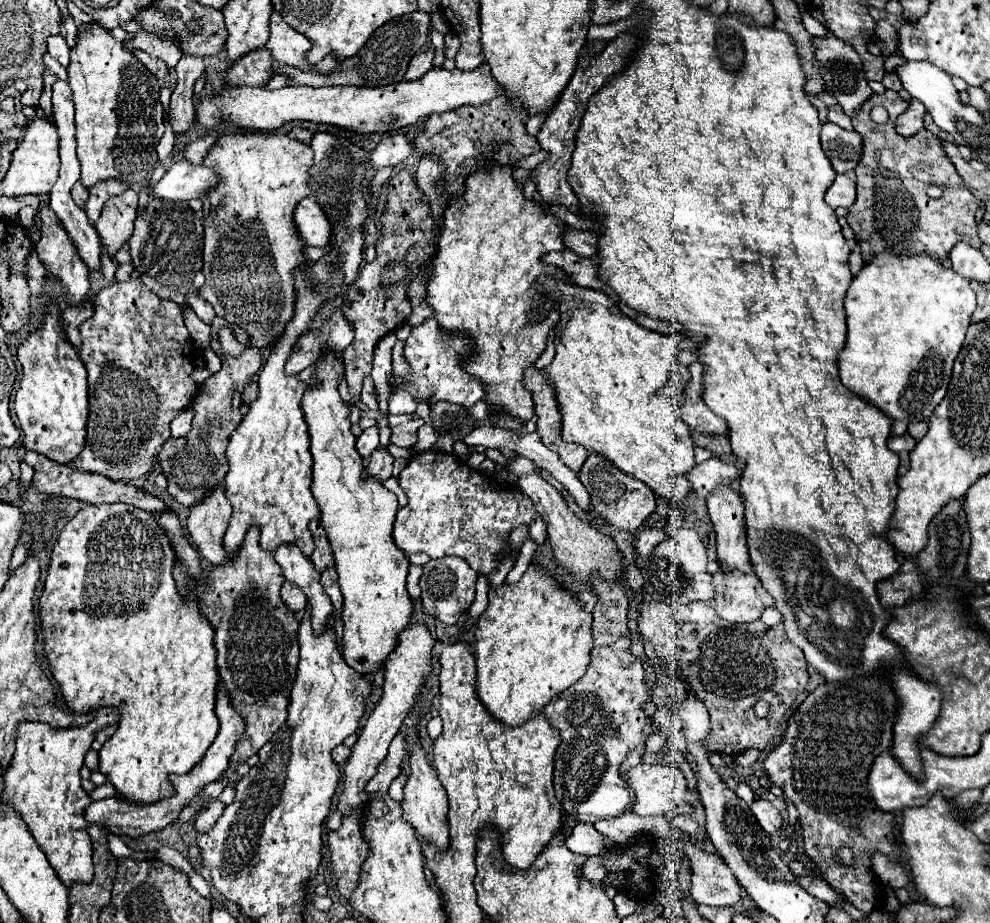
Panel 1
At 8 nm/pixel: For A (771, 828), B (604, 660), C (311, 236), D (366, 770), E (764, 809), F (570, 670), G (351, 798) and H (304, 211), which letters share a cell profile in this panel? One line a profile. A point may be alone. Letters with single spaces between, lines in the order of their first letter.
A E
B
C H
D G
F

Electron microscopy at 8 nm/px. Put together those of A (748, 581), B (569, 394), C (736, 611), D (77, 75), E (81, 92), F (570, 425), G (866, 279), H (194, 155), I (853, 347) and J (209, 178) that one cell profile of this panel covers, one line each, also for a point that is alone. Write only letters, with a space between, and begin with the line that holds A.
A C
B F
D E
G I
H
J

